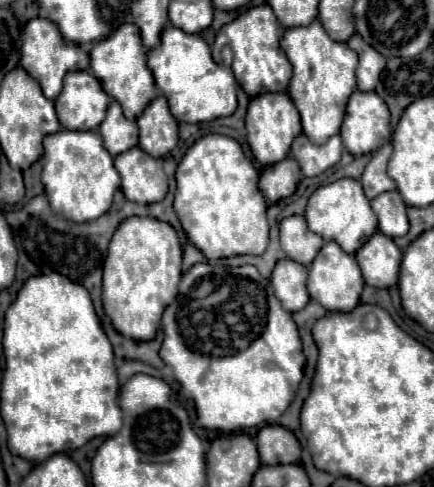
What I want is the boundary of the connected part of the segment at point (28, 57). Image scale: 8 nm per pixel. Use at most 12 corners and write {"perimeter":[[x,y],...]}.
{"perimeter":[[49,19],[23,29],[19,63],[55,99],[89,53]]}

